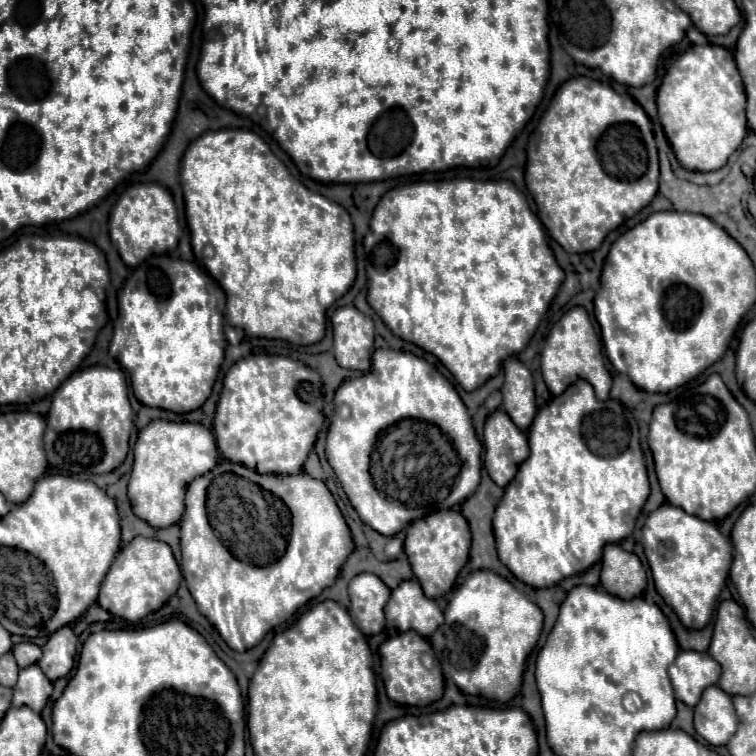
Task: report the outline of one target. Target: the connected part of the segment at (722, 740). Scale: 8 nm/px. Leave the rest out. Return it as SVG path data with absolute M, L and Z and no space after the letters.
M718 686L706 688L694 708L694 728L712 746L724 746L738 728L732 700Z

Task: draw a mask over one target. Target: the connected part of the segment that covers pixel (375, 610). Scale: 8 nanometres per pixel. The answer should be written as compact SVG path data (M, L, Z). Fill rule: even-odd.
M358 574L350 580L350 616L366 634L378 634L386 624L384 606L390 598L390 588L376 574Z

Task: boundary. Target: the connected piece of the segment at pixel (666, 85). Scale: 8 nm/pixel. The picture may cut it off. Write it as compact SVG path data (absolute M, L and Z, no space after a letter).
M716 44L690 46L686 52L674 54L664 70L656 94L658 118L680 166L700 172L722 168L748 134L746 92L732 52Z

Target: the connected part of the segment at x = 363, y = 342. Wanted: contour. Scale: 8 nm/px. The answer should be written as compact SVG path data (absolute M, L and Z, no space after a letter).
M340 306L332 314L334 358L342 368L368 372L370 350L374 344L372 318L358 312L354 306Z

